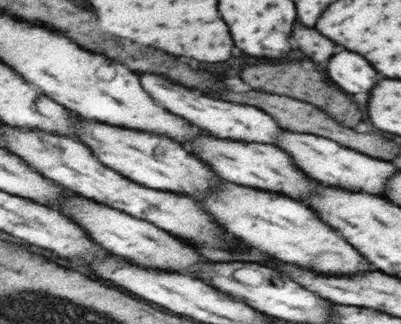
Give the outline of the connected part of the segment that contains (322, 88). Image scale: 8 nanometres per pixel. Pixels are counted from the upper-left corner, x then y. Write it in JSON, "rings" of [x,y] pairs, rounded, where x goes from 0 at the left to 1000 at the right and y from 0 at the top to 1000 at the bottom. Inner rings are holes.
{"rings":[[[688,194],[688,201],[633,201],[618,207],[599,225],[599,244],[608,256],[618,256],[628,275],[663,275],[658,287],[683,287],[683,293],[708,293],[708,299],[728,299],[773,324],[788,324],[793,336],[813,343],[828,367],[838,373],[858,373],[868,367],[873,386],[883,398],[883,380],[893,380],[898,367],[898,343],[893,330],[868,306],[868,336],[863,336],[863,293],[853,281],[843,281],[833,262],[803,250],[808,231],[788,225],[788,219],[758,219],[743,194]]]}

